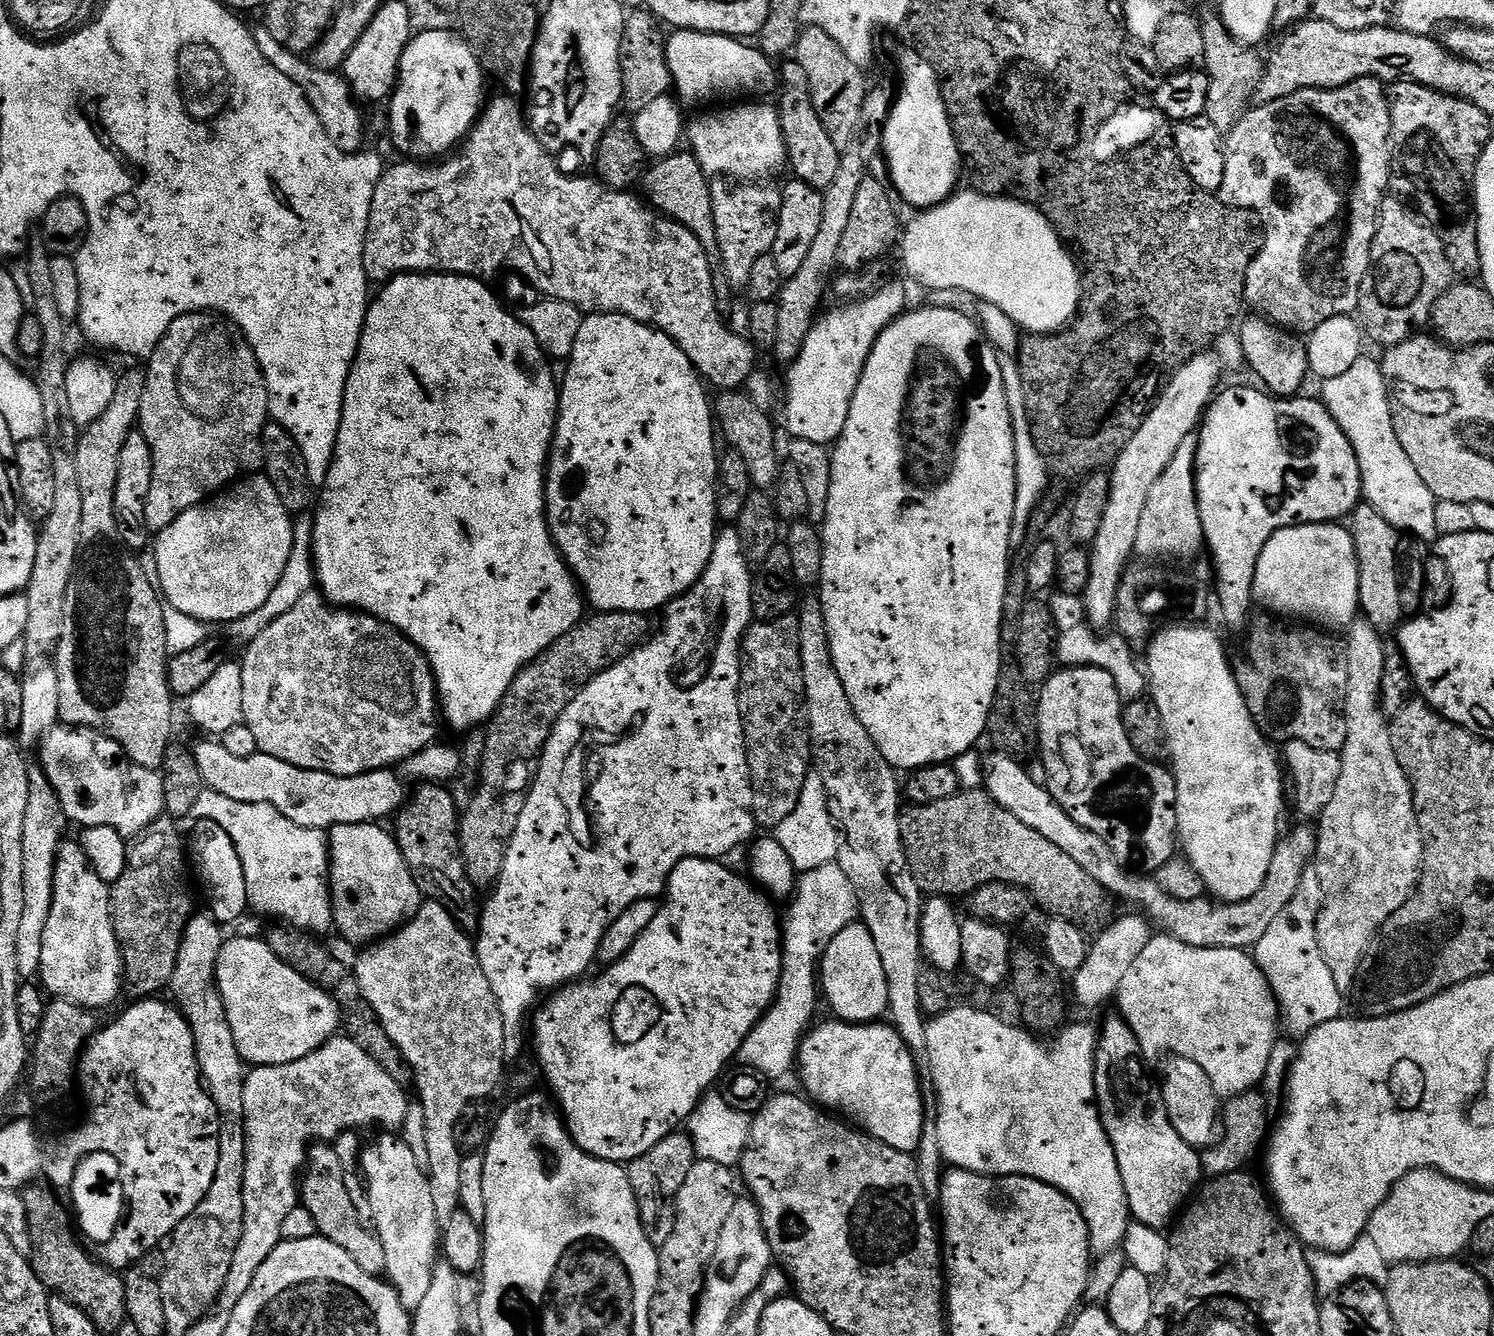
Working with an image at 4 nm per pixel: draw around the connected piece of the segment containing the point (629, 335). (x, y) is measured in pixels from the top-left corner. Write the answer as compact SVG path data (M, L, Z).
M601 312L584 316L578 330L578 339L574 341L572 355L566 361L568 373L559 385L560 410L556 414L556 434L552 438L552 447L546 469L546 487L544 499L548 513L548 529L552 531L552 541L560 549L560 554L568 569L576 577L583 595L596 612L643 612L659 613L667 604L684 592L699 584L712 561L712 551L718 535L718 517L716 515L716 465L718 451L718 432L714 427L714 408L710 396L704 393L705 381L695 366L682 354L682 350L664 332L648 324L638 322L629 316L617 312Z

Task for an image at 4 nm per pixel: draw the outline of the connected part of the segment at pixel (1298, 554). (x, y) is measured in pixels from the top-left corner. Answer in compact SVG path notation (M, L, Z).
M1339 523L1298 524L1275 532L1256 563L1252 599L1280 618L1295 618L1321 630L1347 630L1358 618L1358 558L1352 533Z

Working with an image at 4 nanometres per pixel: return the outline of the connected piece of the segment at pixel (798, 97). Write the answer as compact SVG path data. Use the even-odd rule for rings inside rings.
M788 58L778 68L778 111L781 130L787 148L787 163L792 168L791 175L795 179L806 182L811 188L825 189L834 182L838 175L841 145L826 134L826 126L822 126L822 118L818 118L818 110L814 110L814 102L810 94L810 78L806 78L806 70L795 58Z

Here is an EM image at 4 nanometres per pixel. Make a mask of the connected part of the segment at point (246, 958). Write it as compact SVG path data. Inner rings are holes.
M252 936L225 939L216 967L216 985L224 999L230 1030L234 1032L234 1046L238 1046L238 1054L244 1059L245 1065L269 1068L298 1062L337 1035L341 1027L340 1007L333 1002L332 995L286 966L286 962L282 962L278 954L270 950L267 939L255 940Z

